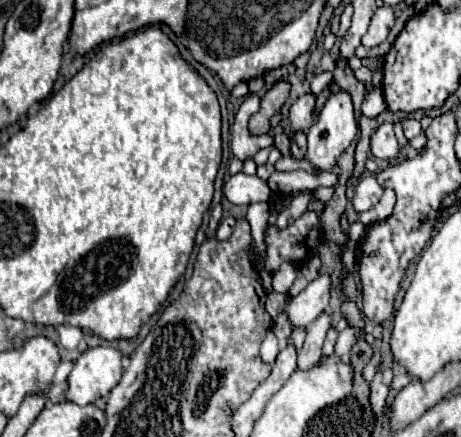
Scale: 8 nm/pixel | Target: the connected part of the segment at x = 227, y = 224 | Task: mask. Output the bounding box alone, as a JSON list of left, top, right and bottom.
[217,216,235,240]

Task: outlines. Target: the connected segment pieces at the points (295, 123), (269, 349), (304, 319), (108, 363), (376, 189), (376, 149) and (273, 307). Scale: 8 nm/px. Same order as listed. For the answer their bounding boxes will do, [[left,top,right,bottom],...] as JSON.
[[289,94,317,134],[261,330,279,364],[287,274,331,326],[65,346,123,404],[353,174,383,212],[371,124,399,162],[265,292,285,318]]

